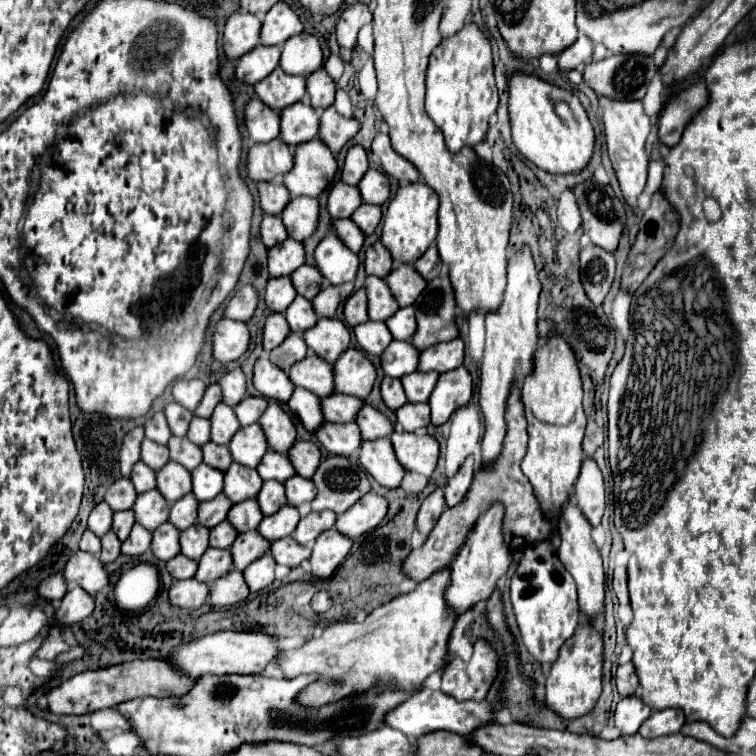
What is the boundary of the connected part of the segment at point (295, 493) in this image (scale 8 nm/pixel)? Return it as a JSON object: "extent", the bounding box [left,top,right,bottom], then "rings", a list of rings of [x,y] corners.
{"extent":[284,475,316,507],"rings":[[[294,475],[284,485],[286,485],[288,503],[294,507],[298,507],[304,501],[312,501],[316,497],[316,485],[312,483],[312,479],[304,479],[300,475]]]}

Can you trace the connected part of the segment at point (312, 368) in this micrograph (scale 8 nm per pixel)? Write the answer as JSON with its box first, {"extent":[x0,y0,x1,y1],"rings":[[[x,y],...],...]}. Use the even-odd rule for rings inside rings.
{"extent":[290,353,334,397],"rings":[[[310,353],[304,361],[298,361],[290,369],[290,381],[296,387],[308,389],[318,397],[328,397],[334,393],[334,367]]]}

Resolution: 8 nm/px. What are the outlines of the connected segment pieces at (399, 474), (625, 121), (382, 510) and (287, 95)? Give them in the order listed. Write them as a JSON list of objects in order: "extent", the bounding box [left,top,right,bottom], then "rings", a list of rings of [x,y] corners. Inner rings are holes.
[{"extent":[360,437,406,489],"rings":[[[388,437],[364,441],[360,451],[360,465],[384,487],[396,489],[400,487],[402,477],[406,475],[406,469],[396,459],[394,447]]]},{"extent":[598,95,650,209],"rings":[[[600,95],[598,99],[604,111],[602,121],[604,121],[604,131],[606,131],[608,153],[610,153],[610,161],[614,165],[616,177],[620,181],[620,187],[622,187],[622,195],[632,209],[638,209],[636,199],[646,185],[646,171],[648,171],[648,153],[644,151],[644,145],[650,133],[650,117],[644,113],[644,107],[640,101],[616,101],[604,95]]]},{"extent":[336,493,388,539],"rings":[[[376,493],[364,495],[348,513],[342,513],[336,521],[336,527],[348,537],[356,539],[370,529],[376,529],[388,513],[388,501]]]},{"extent":[254,67,306,111],"rings":[[[276,67],[264,81],[258,81],[254,89],[258,99],[262,99],[268,107],[280,111],[304,99],[306,77],[288,75],[280,67]]]}]

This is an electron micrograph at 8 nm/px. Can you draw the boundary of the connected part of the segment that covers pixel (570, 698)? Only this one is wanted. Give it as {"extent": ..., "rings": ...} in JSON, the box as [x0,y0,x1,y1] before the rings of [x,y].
{"extent":[546,619,604,719],"rings":[[[582,619],[574,635],[562,645],[556,663],[550,667],[546,679],[546,705],[566,719],[580,717],[596,705],[602,693],[602,663],[604,663],[604,643],[600,631],[586,619]]]}

